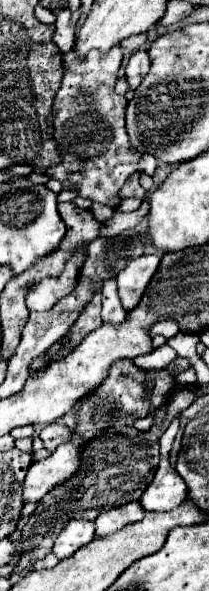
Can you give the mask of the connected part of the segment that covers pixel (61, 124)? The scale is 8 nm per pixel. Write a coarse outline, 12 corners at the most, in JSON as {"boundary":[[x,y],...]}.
{"boundary":[[121,46],[63,56],[53,102],[65,182],[101,186],[93,200],[117,192],[141,154],[115,94]]}

